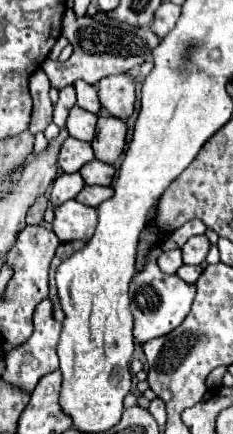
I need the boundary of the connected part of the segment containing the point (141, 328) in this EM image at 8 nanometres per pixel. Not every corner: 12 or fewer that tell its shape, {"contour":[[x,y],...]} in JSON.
{"contour":[[160,246],[130,282],[134,338],[168,334],[188,316],[194,284],[158,268]]}

